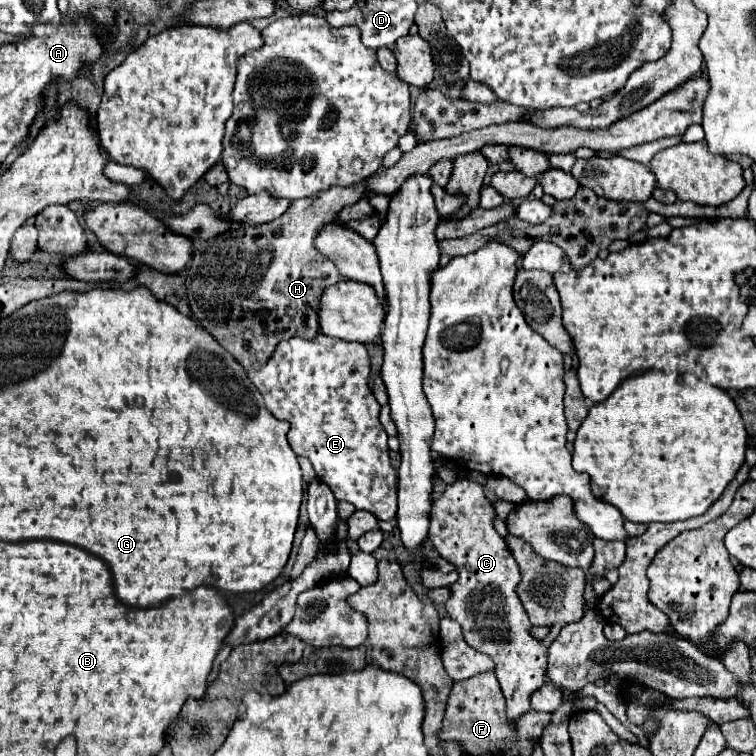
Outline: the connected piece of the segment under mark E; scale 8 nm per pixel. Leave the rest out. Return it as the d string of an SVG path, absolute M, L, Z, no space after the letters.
M317 336L317 340L289 338L277 344L273 356L261 368L247 370L249 380L261 392L269 412L277 420L291 424L287 440L295 454L311 460L317 478L323 480L335 494L337 500L351 502L357 510L367 510L379 520L393 520L397 514L397 488L395 468L389 460L387 434L379 424L379 404L369 390L369 354L359 342L333 340Z

